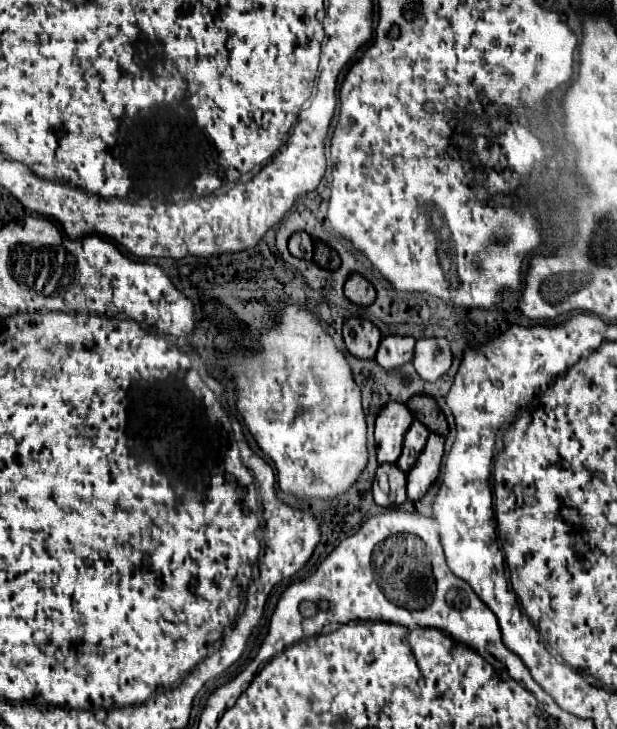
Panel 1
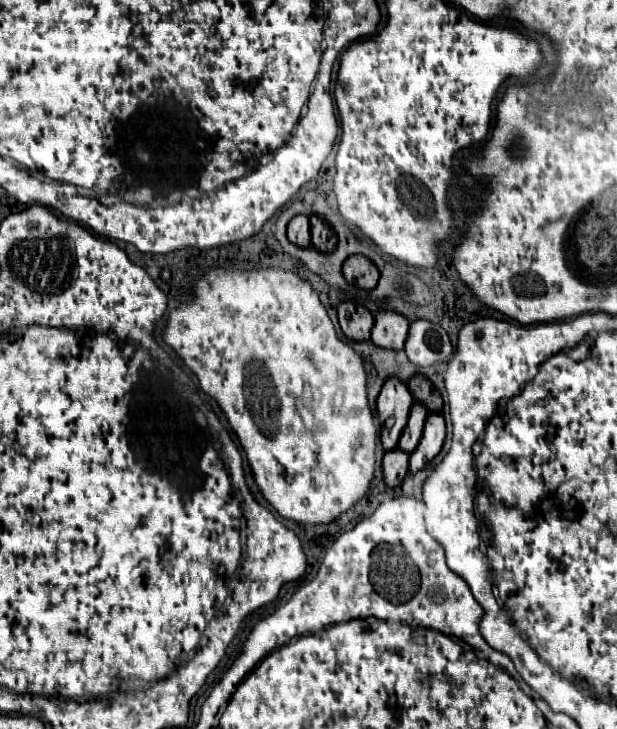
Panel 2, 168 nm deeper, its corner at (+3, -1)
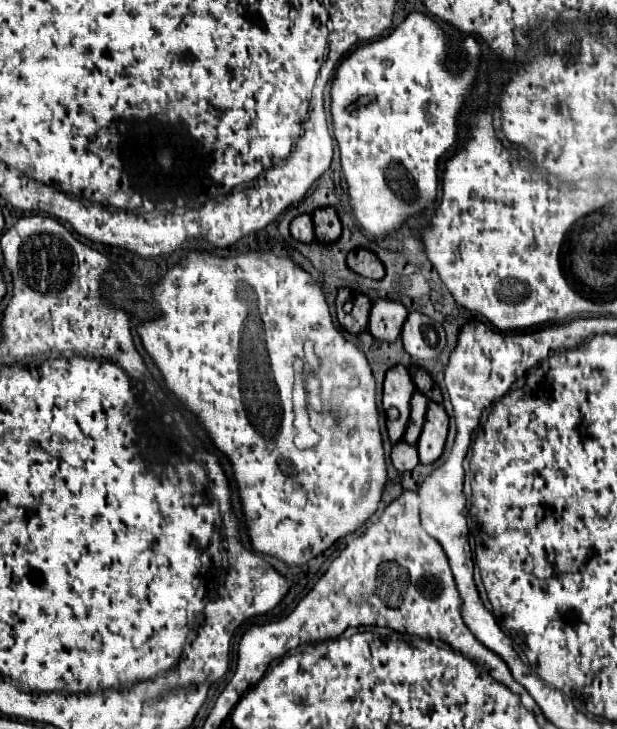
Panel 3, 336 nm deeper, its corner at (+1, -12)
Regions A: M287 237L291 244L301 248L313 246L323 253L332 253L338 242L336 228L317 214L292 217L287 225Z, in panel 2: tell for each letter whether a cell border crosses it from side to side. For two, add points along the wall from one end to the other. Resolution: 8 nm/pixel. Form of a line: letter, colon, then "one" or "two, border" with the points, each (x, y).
A: two, border (308, 216), (309, 231), (312, 245)

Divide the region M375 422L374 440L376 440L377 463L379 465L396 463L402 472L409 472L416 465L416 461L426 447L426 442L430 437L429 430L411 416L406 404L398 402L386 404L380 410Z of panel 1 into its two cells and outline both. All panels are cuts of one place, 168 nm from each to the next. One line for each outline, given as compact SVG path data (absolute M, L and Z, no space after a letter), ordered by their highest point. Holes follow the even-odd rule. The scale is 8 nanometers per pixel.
M391 402L380 410L375 420L374 440L376 440L377 463L379 465L398 461L408 428L415 420L406 404Z
M413 420L404 436L402 452L398 461L395 462L402 472L407 473L416 465L416 461L426 447L428 437L430 437L430 432L424 424L419 420Z

